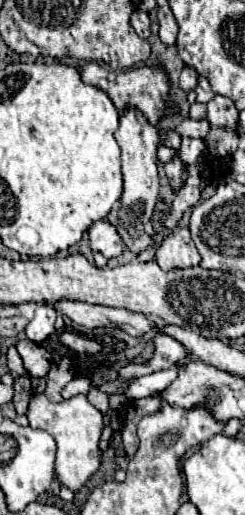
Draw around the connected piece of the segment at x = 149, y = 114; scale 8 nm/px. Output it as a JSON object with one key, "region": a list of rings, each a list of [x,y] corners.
{"region":[[[87,63],[87,65],[79,67],[79,75],[81,75],[81,79],[83,79],[85,83],[89,83],[89,85],[101,89],[101,91],[105,91],[105,93],[111,97],[111,101],[113,101],[113,105],[117,107],[119,113],[123,113],[129,105],[133,105],[133,107],[137,107],[137,109],[141,109],[141,111],[145,113],[145,117],[149,119],[151,125],[157,125],[157,121],[161,119],[161,115],[163,115],[165,109],[167,109],[167,107],[163,105],[163,101],[165,101],[167,95],[169,95],[169,79],[167,79],[167,75],[165,75],[163,71],[159,71],[159,69],[137,67],[137,69],[133,69],[133,71],[115,73],[115,71],[109,71],[109,69],[105,69],[105,67],[97,65],[97,63]]]}

